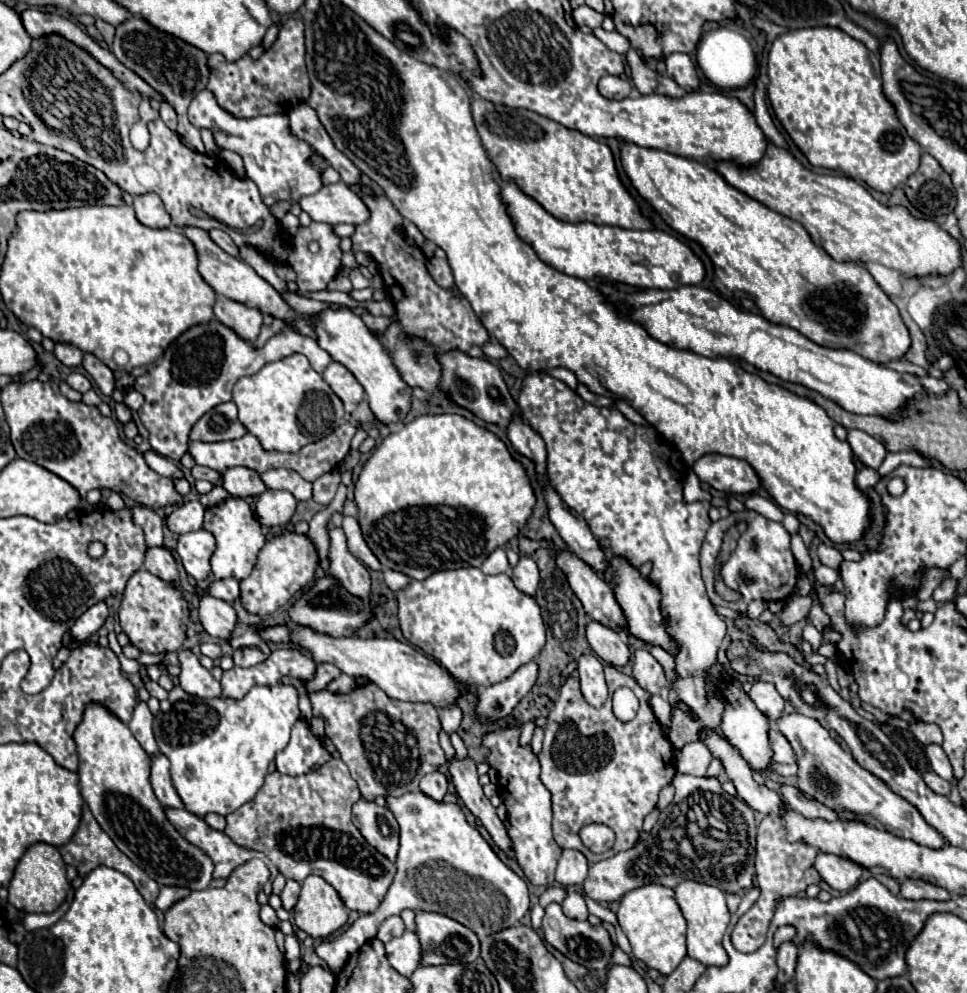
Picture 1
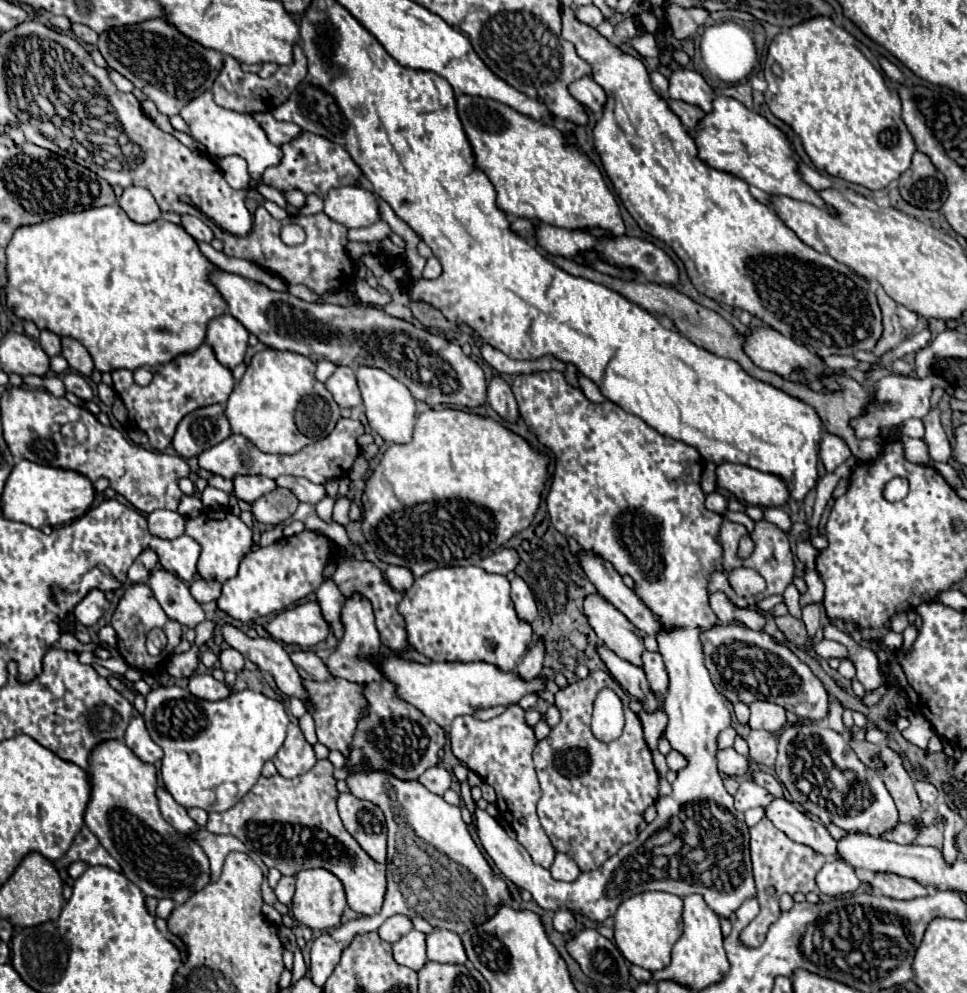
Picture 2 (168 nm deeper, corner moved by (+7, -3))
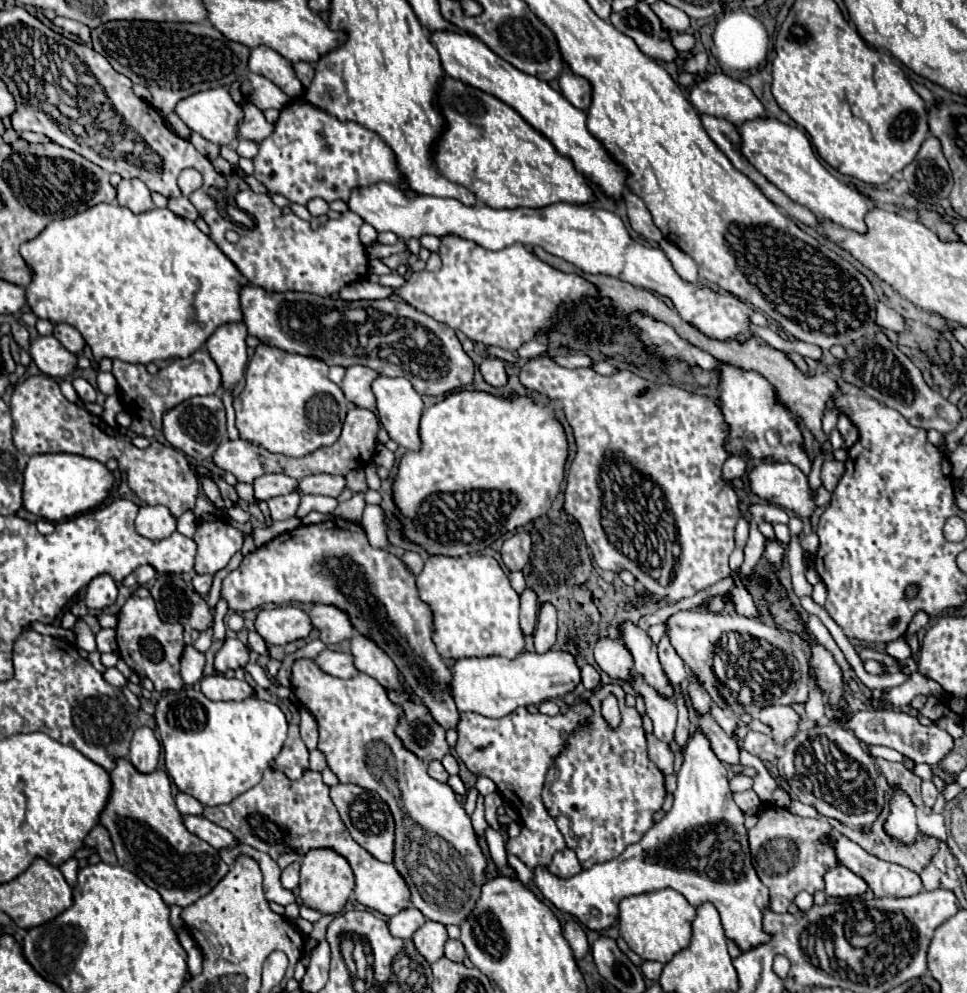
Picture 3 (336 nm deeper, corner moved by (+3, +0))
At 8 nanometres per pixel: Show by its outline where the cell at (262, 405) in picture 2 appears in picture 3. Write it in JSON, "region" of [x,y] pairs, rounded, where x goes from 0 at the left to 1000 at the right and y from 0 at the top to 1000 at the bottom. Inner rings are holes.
{"region":[[[268,346],[253,375],[253,391],[243,401],[241,411],[249,443],[257,443],[278,455],[311,461],[349,445],[359,417],[359,401],[340,383],[340,369],[334,363]]]}

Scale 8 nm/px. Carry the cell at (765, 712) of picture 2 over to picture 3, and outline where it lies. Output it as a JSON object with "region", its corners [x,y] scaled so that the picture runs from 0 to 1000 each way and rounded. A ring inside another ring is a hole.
{"region":[[[791,711],[785,717],[785,725],[799,735],[797,741],[801,749],[810,751],[824,739],[828,721],[818,711]]]}

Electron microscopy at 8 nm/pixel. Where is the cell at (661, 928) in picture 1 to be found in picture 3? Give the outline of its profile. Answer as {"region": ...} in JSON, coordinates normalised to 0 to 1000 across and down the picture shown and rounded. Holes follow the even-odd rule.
{"region":[[[688,894],[681,898],[661,900],[644,904],[640,910],[640,941],[665,967],[692,969],[700,959],[713,953],[715,931],[719,926],[719,914],[706,904],[706,900]]]}

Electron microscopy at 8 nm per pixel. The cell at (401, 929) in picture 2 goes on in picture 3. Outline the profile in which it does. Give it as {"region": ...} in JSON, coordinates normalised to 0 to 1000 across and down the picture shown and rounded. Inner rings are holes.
{"region":[[[421,914],[402,924],[402,937],[411,945],[425,945],[431,935],[435,935],[442,924],[431,914]]]}

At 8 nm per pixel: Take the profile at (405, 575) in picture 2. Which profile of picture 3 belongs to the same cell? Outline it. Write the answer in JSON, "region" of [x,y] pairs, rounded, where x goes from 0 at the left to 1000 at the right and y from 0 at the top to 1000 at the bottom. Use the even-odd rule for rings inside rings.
{"region":[[[421,556],[421,558],[417,560],[417,566],[419,566],[429,578],[433,578],[433,576],[437,574],[437,566],[440,566],[440,562],[437,562],[433,556]]]}

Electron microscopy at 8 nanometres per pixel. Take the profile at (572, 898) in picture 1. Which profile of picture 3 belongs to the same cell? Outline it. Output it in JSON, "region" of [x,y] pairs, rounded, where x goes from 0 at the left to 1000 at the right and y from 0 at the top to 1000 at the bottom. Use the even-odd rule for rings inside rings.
{"region":[[[590,926],[584,931],[582,941],[584,941],[584,947],[588,949],[588,953],[593,955],[595,965],[601,967],[609,959],[609,951],[607,951],[607,945],[605,945],[605,939],[601,937],[601,933],[595,926]]]}

